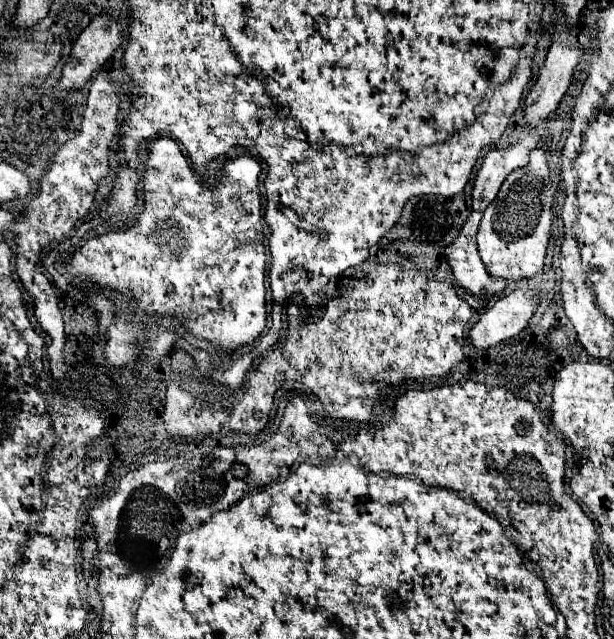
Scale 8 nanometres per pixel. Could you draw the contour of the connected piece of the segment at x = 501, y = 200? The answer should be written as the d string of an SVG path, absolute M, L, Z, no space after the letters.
M537 147L537 161L515 169L501 185L497 199L485 209L477 231L477 245L487 271L495 277L507 277L517 281L521 277L533 277L545 265L545 251L551 239L553 205L565 201L567 187L563 181L553 181L547 165L545 147Z

